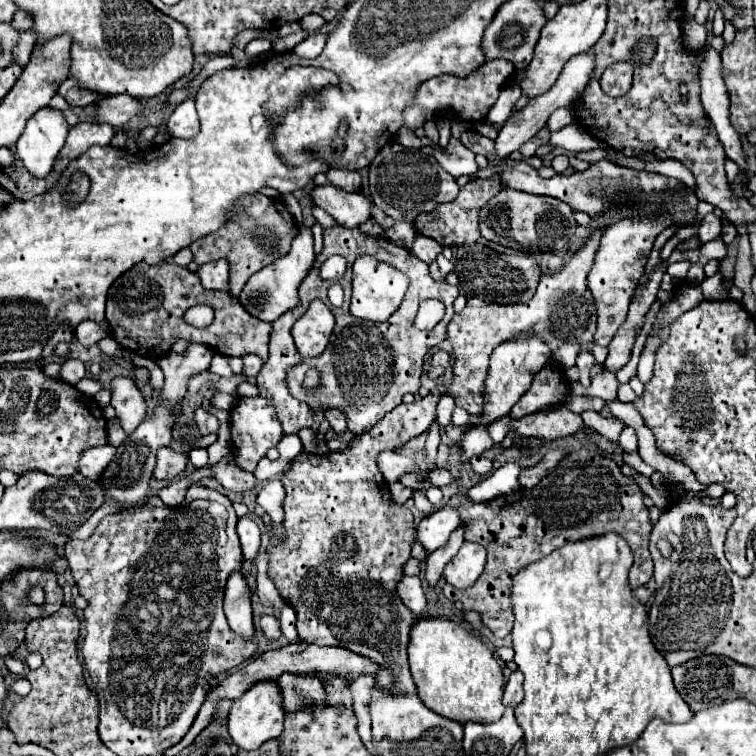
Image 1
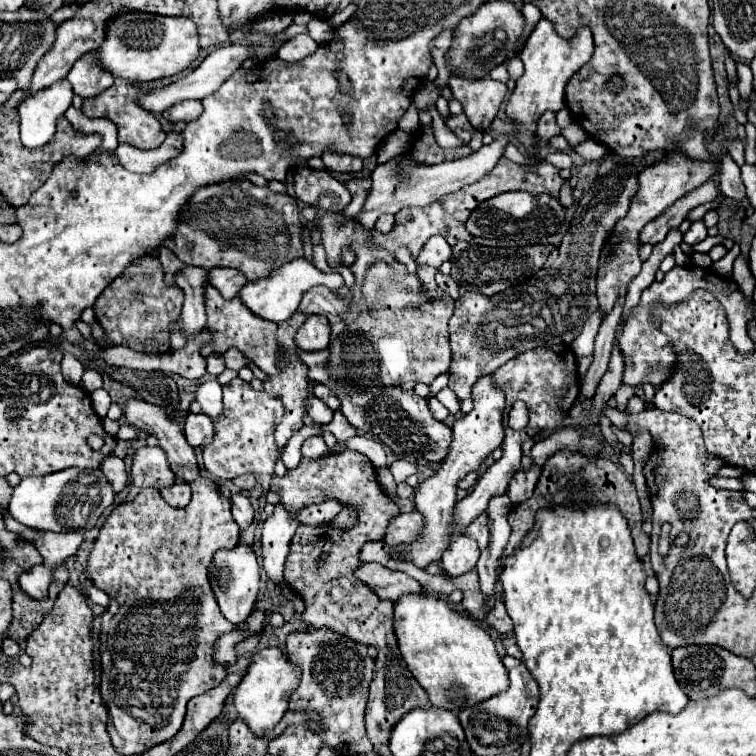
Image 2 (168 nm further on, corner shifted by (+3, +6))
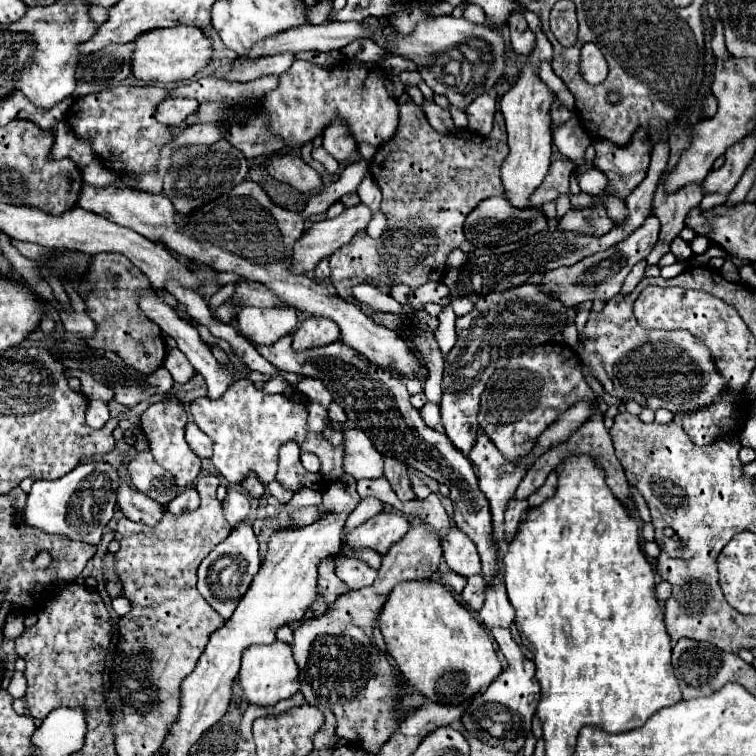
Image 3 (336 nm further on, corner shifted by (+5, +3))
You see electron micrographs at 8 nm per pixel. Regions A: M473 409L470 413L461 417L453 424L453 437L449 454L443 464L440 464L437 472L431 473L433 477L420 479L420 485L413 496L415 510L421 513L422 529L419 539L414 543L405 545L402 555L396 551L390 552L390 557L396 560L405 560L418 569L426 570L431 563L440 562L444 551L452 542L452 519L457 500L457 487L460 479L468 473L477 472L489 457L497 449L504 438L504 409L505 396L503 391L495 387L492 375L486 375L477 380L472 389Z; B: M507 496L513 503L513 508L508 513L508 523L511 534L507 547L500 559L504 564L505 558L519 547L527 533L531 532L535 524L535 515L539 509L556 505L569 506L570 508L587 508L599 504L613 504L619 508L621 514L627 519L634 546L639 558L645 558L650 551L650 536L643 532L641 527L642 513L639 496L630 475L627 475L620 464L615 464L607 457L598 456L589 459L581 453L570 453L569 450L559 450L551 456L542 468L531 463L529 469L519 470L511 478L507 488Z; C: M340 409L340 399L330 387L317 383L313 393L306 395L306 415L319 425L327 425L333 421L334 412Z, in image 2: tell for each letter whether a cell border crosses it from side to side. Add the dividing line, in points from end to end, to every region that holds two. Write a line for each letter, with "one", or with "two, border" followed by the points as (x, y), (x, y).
A: one
B: two, border (542, 468), (531, 495), (524, 501), (513, 505)
C: two, border (313, 392), (323, 402), (333, 412)

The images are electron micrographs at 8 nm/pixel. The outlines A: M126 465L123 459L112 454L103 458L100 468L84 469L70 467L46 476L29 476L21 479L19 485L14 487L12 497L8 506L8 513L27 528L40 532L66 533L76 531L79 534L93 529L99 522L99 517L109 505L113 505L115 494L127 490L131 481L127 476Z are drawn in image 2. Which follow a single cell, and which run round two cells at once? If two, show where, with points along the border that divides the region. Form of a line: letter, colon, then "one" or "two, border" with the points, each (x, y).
A: two, border (99, 469), (107, 481), (115, 493)

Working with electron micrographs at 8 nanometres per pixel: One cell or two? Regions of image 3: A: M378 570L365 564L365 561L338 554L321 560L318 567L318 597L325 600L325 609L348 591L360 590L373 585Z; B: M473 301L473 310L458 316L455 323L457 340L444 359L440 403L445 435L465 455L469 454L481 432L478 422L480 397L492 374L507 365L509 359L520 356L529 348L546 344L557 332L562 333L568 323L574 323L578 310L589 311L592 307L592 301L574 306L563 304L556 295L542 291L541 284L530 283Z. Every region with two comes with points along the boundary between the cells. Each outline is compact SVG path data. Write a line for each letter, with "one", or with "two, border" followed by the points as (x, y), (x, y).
A: two, border (336, 557), (334, 571), (350, 590)
B: one

